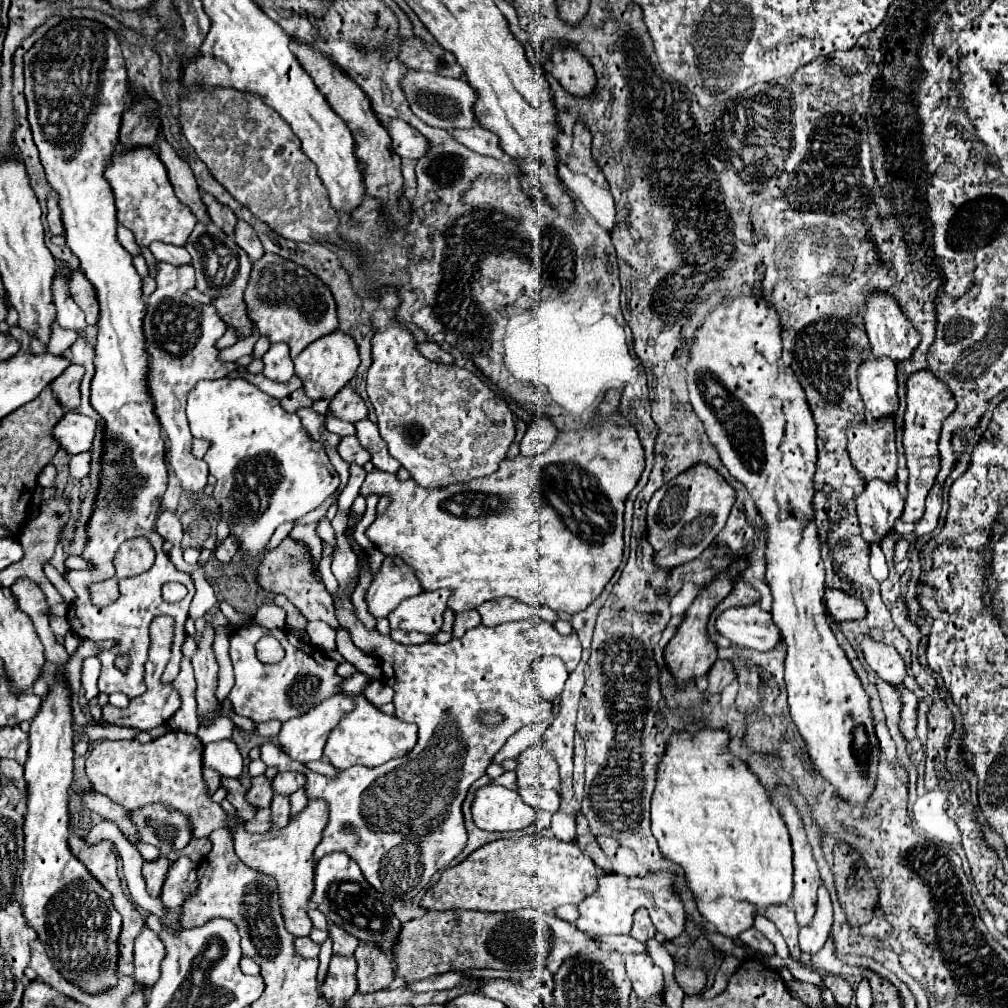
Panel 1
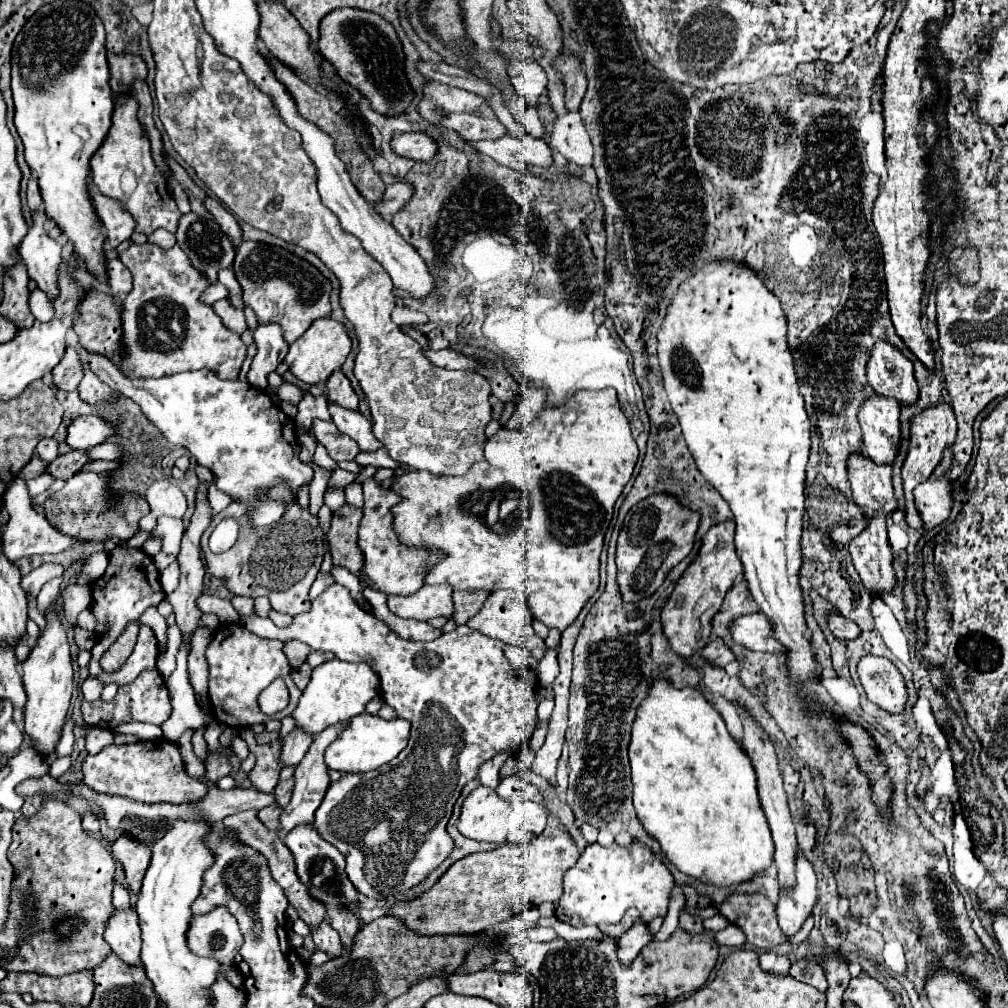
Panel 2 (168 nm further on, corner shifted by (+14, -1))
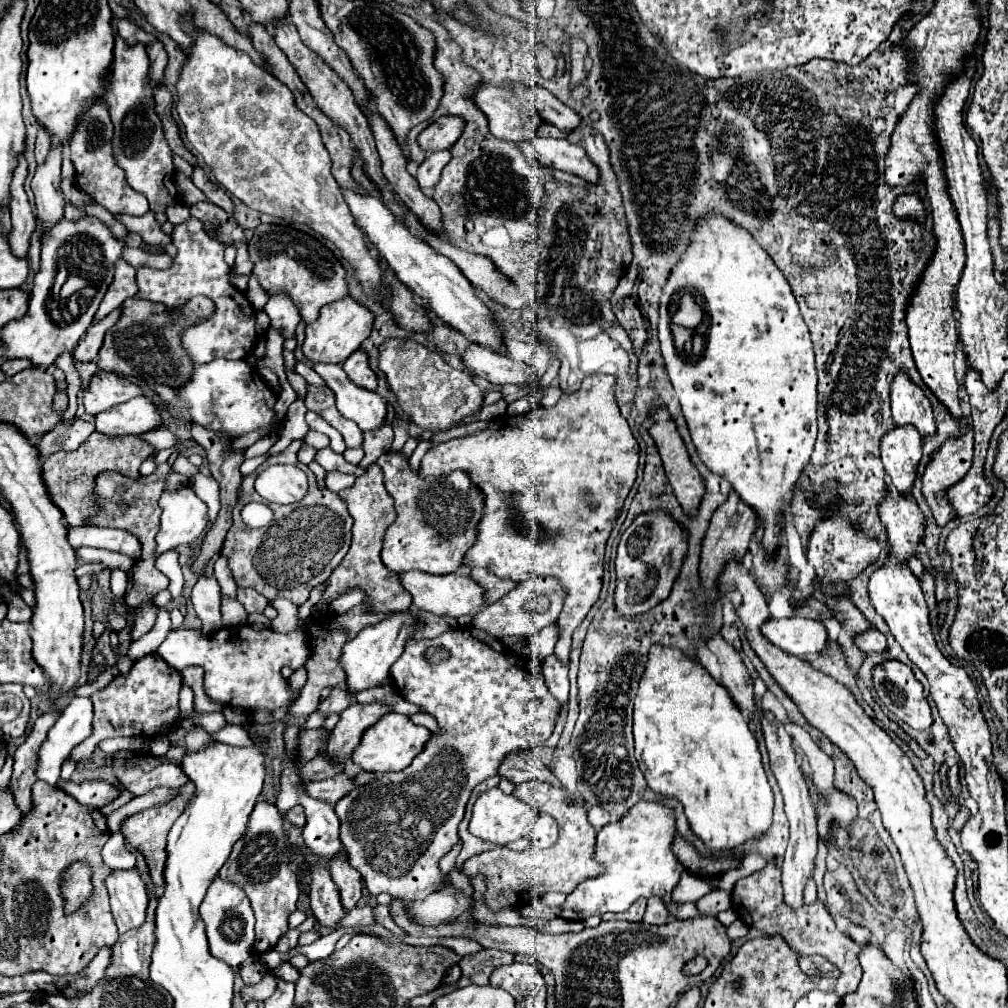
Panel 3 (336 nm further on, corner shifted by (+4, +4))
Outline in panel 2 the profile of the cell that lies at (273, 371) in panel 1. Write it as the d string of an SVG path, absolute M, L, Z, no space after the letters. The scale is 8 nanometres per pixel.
M258 324L258 330L254 332L254 340L258 352L252 360L248 382L258 390L266 390L268 374L274 372L278 364L284 360L288 352L288 344L284 342L278 324Z

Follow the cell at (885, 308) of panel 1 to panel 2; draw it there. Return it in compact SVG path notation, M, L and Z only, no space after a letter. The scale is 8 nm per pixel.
M878 340L872 346L866 378L874 392L896 398L902 404L912 404L918 398L912 362L888 340Z

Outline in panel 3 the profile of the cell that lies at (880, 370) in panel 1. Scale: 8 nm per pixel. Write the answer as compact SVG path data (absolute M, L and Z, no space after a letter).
M894 427L894 431L886 433L880 443L884 469L894 485L894 489L902 495L910 495L918 463L922 459L922 439L912 431L912 427Z

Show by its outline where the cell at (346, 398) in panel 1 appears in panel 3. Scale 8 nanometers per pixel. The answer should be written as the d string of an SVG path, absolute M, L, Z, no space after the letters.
M358 349L354 351L346 361L344 361L344 371L346 375L356 381L356 385L364 387L364 389L370 389L370 391L376 391L378 387L378 377L376 373L370 369L368 365L368 355L364 349Z

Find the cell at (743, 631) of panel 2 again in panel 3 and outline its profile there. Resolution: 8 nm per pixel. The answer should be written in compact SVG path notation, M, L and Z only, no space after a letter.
M804 617L770 619L762 625L762 633L768 641L796 657L818 655L828 645L824 623Z

